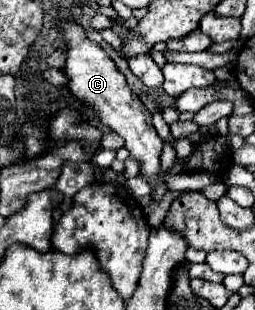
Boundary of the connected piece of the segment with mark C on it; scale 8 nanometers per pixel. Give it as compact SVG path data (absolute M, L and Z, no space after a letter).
M62 23L60 31L66 37L68 43L68 57L66 57L66 67L64 73L68 75L70 83L70 91L92 111L96 111L102 117L102 123L108 125L114 133L118 133L124 143L126 149L130 151L132 159L142 161L142 175L150 181L150 185L154 187L154 195L152 199L158 201L162 199L168 189L162 183L160 175L160 153L162 153L162 139L158 137L154 125L152 125L152 113L146 109L146 105L126 87L126 79L122 73L118 73L114 61L106 55L106 51L102 51L96 43L86 39L86 31L76 25L76 23Z

